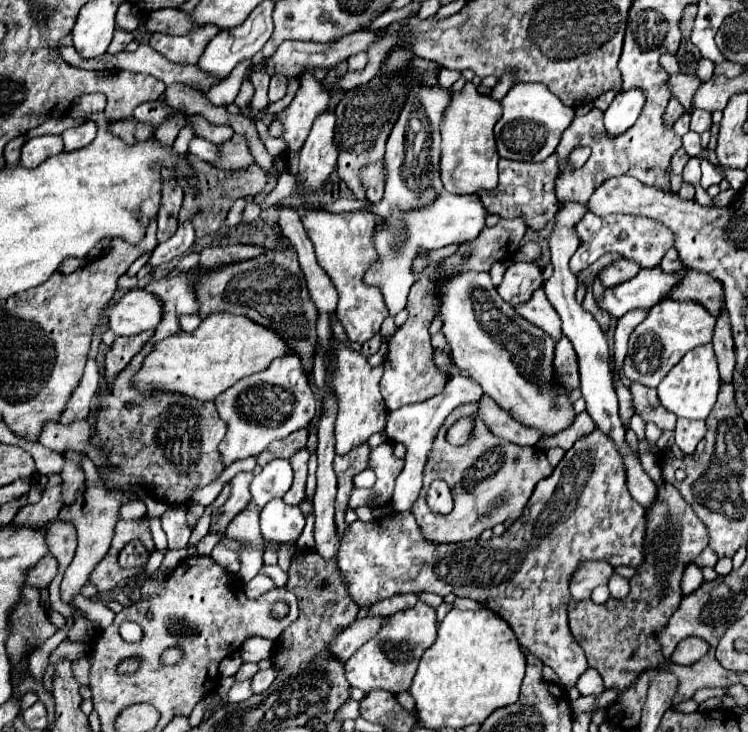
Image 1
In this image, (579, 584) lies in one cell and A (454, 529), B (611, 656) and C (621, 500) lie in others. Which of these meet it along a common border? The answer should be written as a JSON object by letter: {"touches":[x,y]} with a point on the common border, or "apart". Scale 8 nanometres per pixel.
{"A":"apart","B":{"touches":[580,599]},"C":{"touches":[580,564]}}

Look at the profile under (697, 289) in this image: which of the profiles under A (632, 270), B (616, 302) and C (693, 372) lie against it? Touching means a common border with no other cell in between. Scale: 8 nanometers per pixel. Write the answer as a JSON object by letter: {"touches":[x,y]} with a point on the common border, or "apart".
{"A":"apart","B":{"touches":[677,283]},"C":"apart"}

